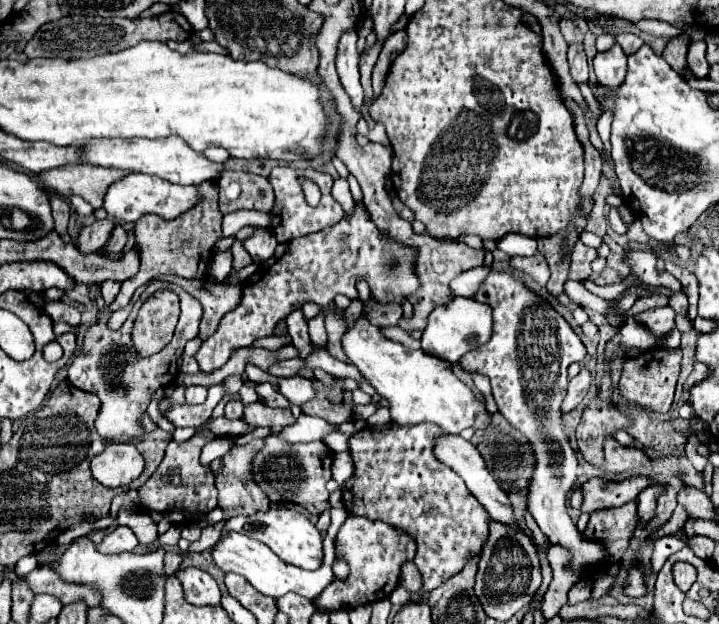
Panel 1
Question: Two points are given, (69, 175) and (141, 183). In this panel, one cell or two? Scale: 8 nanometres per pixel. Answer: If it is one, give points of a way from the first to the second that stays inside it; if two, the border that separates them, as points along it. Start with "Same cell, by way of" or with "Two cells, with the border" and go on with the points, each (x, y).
Two cells, with the border (102, 207), (105, 194), (107, 193), (109, 186), (113, 185), (113, 182), (116, 182), (118, 179), (123, 178), (123, 176), (126, 176), (128, 173)

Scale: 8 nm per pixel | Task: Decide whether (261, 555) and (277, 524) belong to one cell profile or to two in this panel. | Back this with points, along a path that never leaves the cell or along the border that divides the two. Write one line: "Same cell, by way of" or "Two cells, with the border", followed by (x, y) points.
Two cells, with the border (224, 532), (235, 531), (245, 534), (245, 536), (254, 538), (269, 546), (287, 564), (312, 571), (320, 568), (324, 559), (324, 537)

